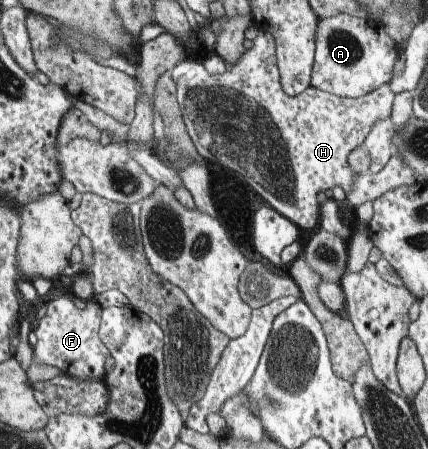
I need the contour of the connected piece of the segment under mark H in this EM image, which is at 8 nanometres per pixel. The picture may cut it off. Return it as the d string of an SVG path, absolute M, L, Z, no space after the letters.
M260 30L257 33L257 37L253 39L252 47L245 51L245 53L239 57L239 61L235 61L235 65L229 66L223 74L211 75L207 73L202 63L197 63L197 61L190 60L189 58L181 61L176 67L173 67L173 70L170 73L176 86L176 97L178 99L178 104L180 105L180 110L182 111L188 134L194 141L196 151L200 153L200 156L204 160L207 159L207 163L211 161L211 163L219 163L219 165L221 165L221 159L223 159L223 167L233 169L233 171L245 175L245 177L247 177L247 183L249 183L249 185L251 185L251 187L253 187L253 189L257 191L257 193L259 193L259 195L261 195L261 197L263 197L274 210L277 210L277 213L280 213L282 216L285 216L294 224L298 225L302 232L311 231L311 229L320 222L320 205L317 199L319 199L319 193L321 193L321 191L332 189L336 185L342 186L345 193L349 191L353 178L359 174L353 172L349 167L348 155L357 146L363 145L375 120L389 116L392 109L392 101L394 100L393 91L389 89L390 83L385 83L383 87L375 89L373 93L369 93L368 95L365 95L365 97L359 98L343 98L328 92L323 92L312 86L305 89L300 95L289 97L287 93L284 93L281 87L280 73L276 59L275 41L269 33Z

